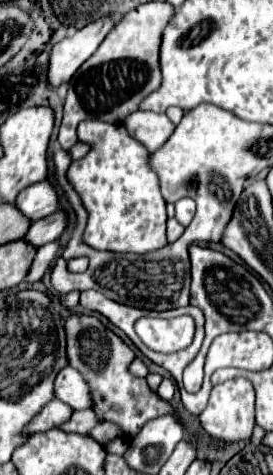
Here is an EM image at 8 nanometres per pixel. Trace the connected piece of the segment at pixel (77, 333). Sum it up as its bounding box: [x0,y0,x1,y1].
[65,315,183,439]

